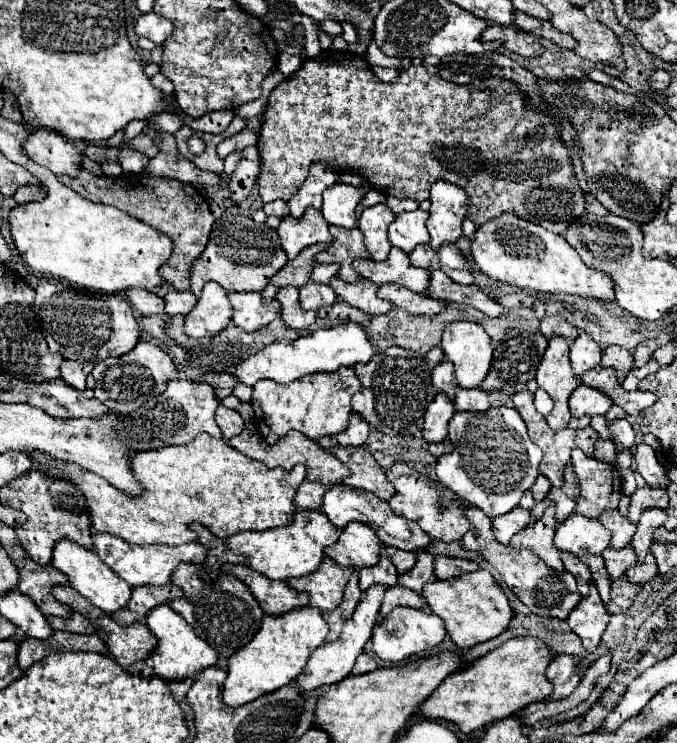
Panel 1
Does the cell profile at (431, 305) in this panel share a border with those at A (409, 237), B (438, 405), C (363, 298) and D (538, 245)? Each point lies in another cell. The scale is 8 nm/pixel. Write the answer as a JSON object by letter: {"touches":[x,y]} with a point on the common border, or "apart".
{"A":"apart","B":"apart","C":{"touches":[382,298]},"D":"apart"}

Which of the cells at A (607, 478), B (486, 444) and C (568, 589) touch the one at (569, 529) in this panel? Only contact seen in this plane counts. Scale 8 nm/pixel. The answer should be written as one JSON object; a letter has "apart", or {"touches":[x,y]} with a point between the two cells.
{"A":{"touches":[585,516]},"B":"apart","C":"apart"}

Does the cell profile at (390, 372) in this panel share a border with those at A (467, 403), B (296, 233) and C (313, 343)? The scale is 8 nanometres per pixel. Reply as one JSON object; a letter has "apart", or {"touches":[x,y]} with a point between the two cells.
{"A":"apart","B":"apart","C":{"touches":[364,362]}}

